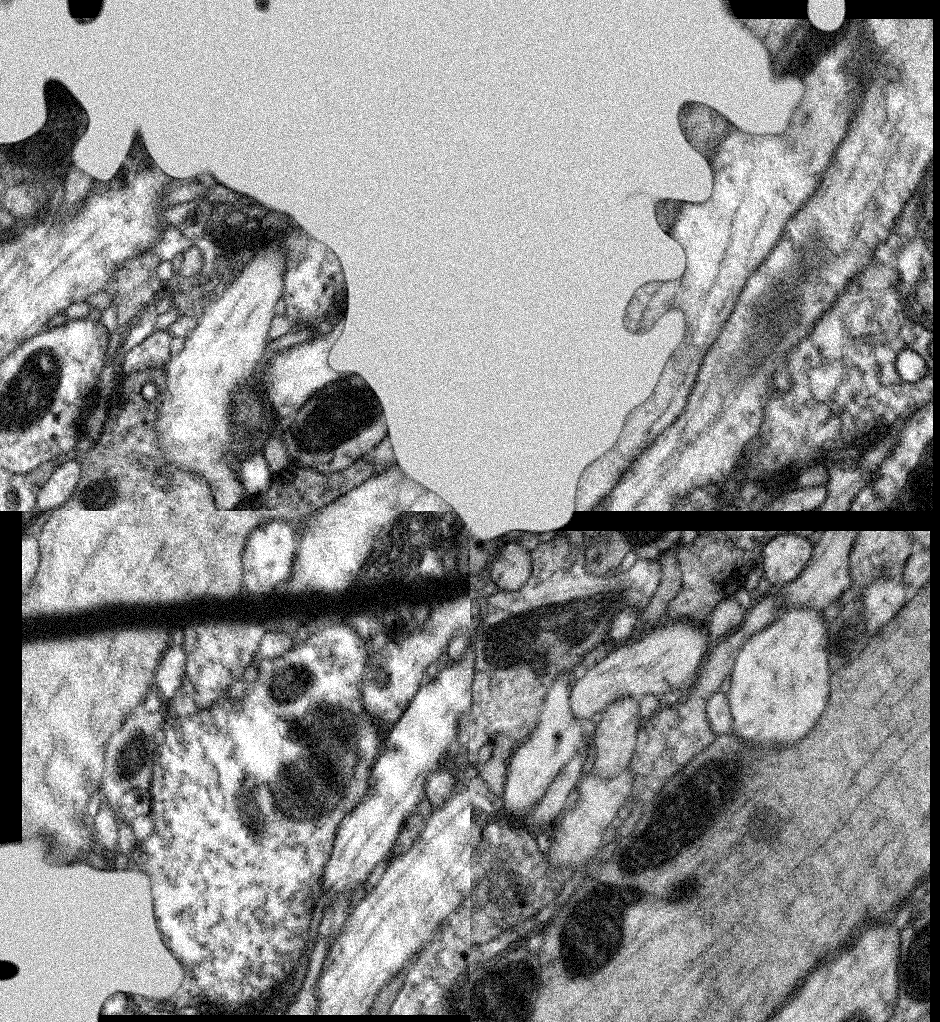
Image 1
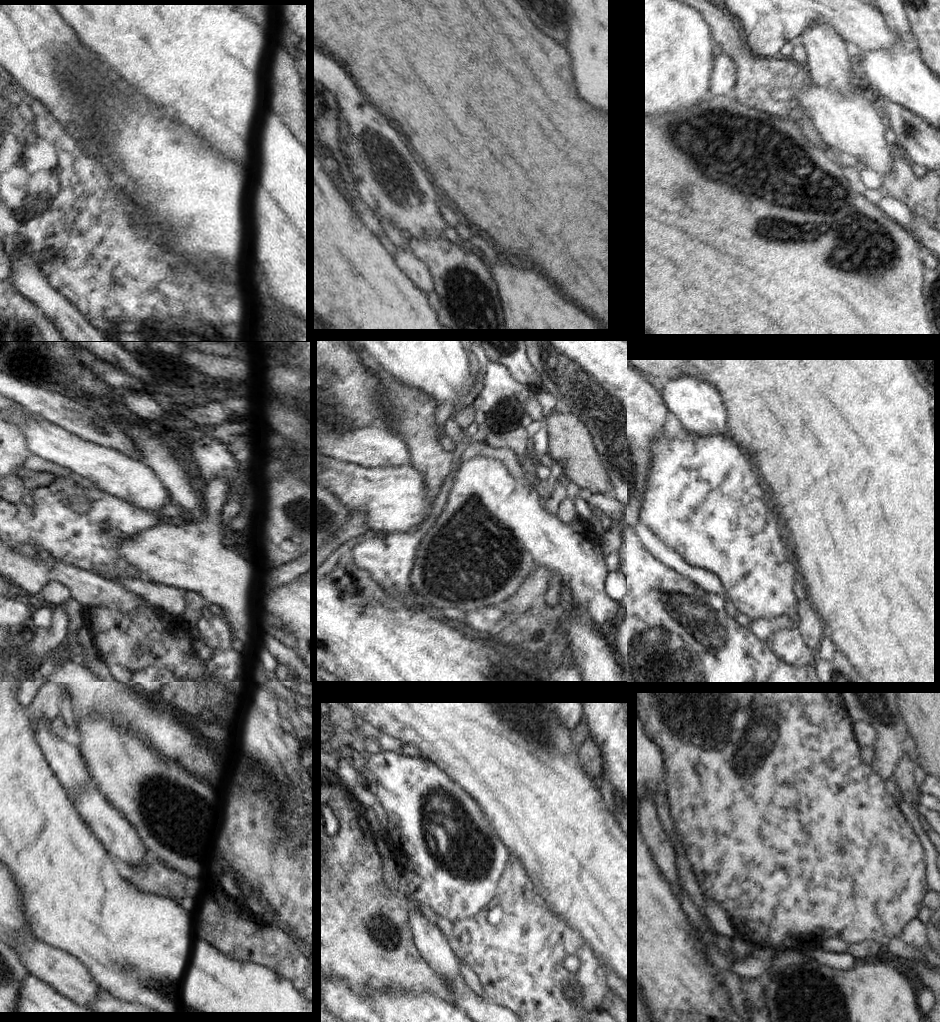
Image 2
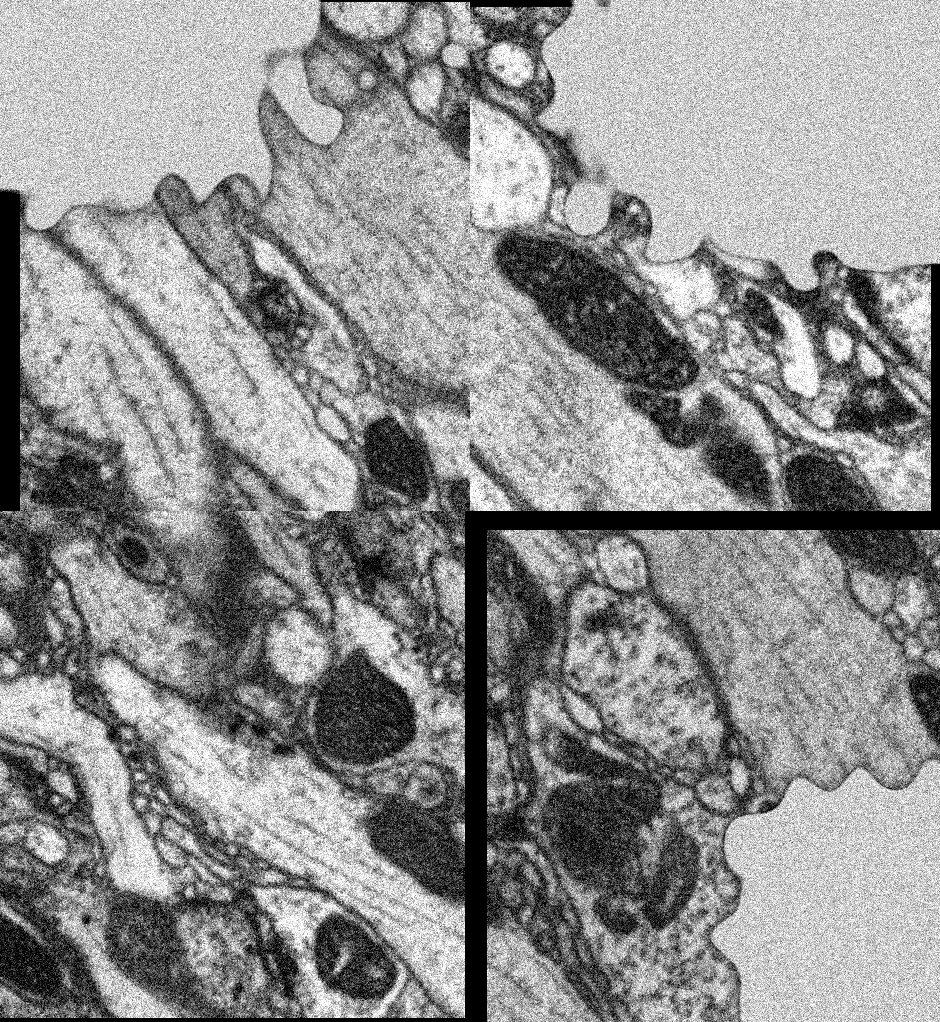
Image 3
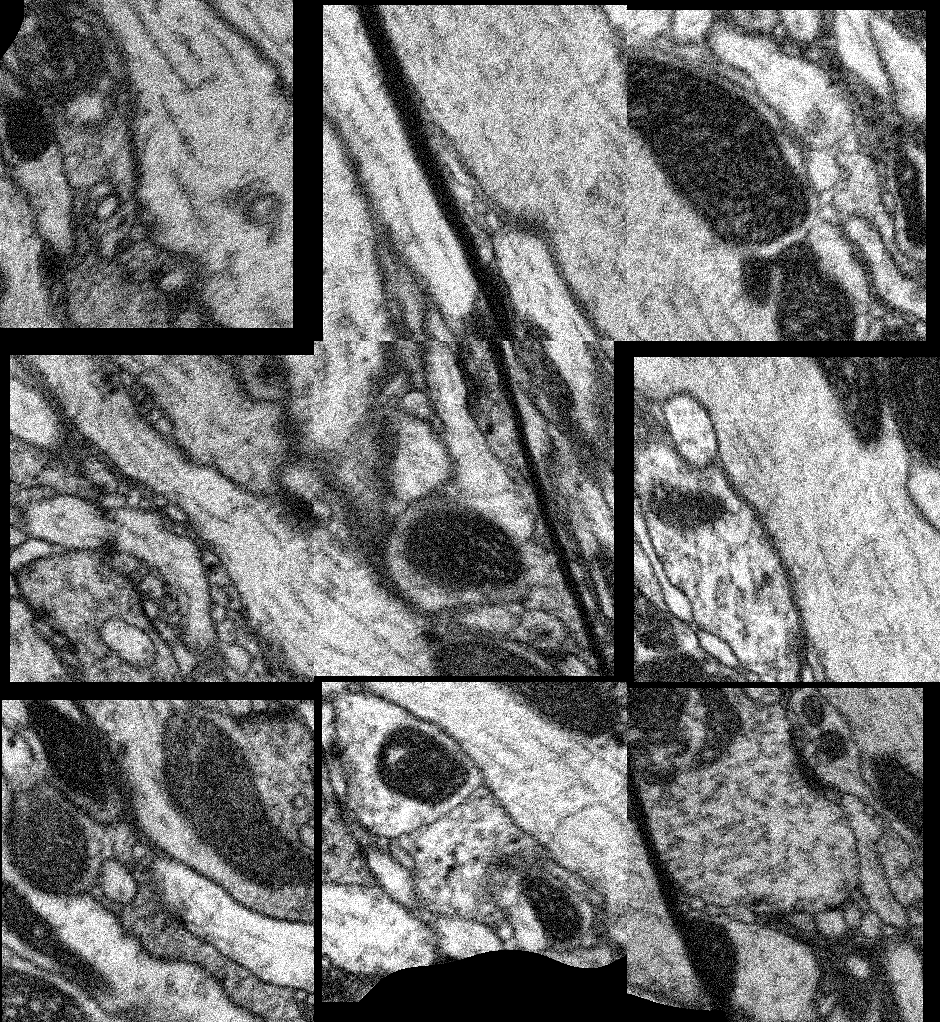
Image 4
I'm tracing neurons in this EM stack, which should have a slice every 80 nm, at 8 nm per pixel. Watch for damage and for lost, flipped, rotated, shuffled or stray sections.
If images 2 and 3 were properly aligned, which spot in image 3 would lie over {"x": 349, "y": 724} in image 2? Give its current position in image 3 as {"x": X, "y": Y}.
{"x": 250, "y": 861}

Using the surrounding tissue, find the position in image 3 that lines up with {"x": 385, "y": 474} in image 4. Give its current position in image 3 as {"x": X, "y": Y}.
{"x": 293, "y": 667}

